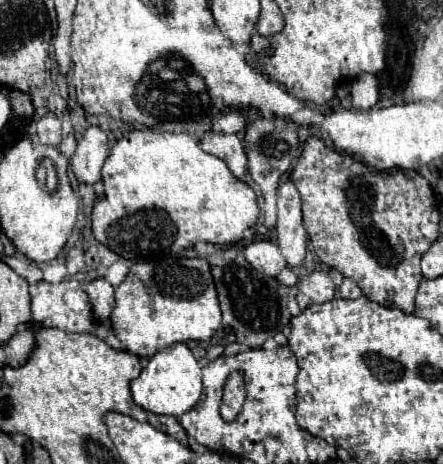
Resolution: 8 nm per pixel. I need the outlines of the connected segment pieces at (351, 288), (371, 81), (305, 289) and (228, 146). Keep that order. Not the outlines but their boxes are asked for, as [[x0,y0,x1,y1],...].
[[339,278,363,300],[350,73,379,110],[297,270,335,308],[201,132,249,178]]

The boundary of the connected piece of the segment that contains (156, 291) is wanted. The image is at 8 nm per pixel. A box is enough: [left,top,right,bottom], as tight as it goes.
[111,258,221,358]

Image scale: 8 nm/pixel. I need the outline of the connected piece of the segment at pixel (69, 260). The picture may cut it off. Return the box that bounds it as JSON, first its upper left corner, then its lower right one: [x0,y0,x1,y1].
[65,248,83,274]

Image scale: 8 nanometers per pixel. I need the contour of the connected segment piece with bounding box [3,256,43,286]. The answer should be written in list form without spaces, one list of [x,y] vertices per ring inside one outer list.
[[[3,258],[3,262],[5,264],[9,264],[19,276],[23,276],[29,284],[39,284],[39,282],[43,282],[43,272],[41,272],[41,268],[35,264],[35,262],[25,262],[25,260],[19,260],[19,258]]]

